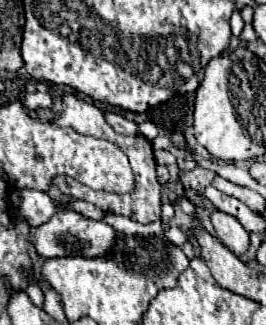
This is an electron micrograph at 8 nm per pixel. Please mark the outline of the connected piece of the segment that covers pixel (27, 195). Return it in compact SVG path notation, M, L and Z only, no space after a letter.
M22 189L22 203L16 211L16 215L24 217L32 227L40 227L44 225L54 213L66 211L68 207L56 199L52 199L50 195L42 193L42 191L34 191L34 189Z

